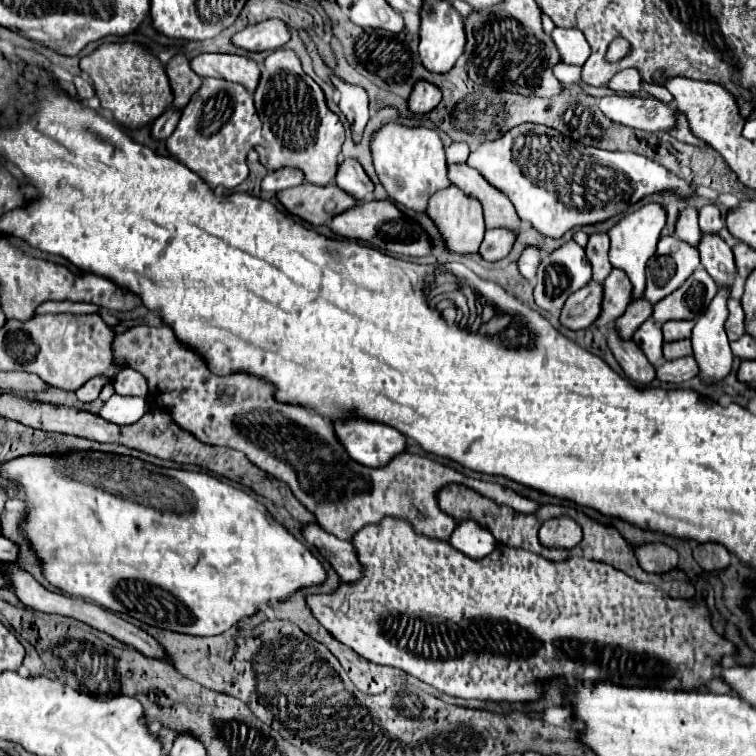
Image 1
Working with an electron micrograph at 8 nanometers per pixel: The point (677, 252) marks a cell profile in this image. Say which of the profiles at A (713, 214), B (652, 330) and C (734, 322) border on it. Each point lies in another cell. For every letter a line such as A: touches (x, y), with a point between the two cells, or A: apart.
A: apart
B: apart
C: apart

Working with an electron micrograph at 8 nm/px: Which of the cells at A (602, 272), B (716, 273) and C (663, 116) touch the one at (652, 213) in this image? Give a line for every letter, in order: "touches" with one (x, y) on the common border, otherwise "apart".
A: touches (608, 250)
B: apart
C: apart

